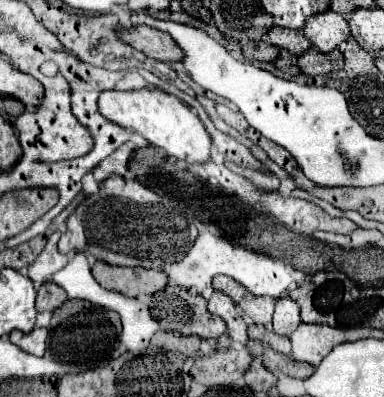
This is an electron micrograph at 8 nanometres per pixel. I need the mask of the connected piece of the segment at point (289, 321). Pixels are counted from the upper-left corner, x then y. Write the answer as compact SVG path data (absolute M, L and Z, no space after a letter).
M282 297L276 301L276 311L272 319L272 331L278 335L290 335L300 325L300 309L298 303L290 297Z

